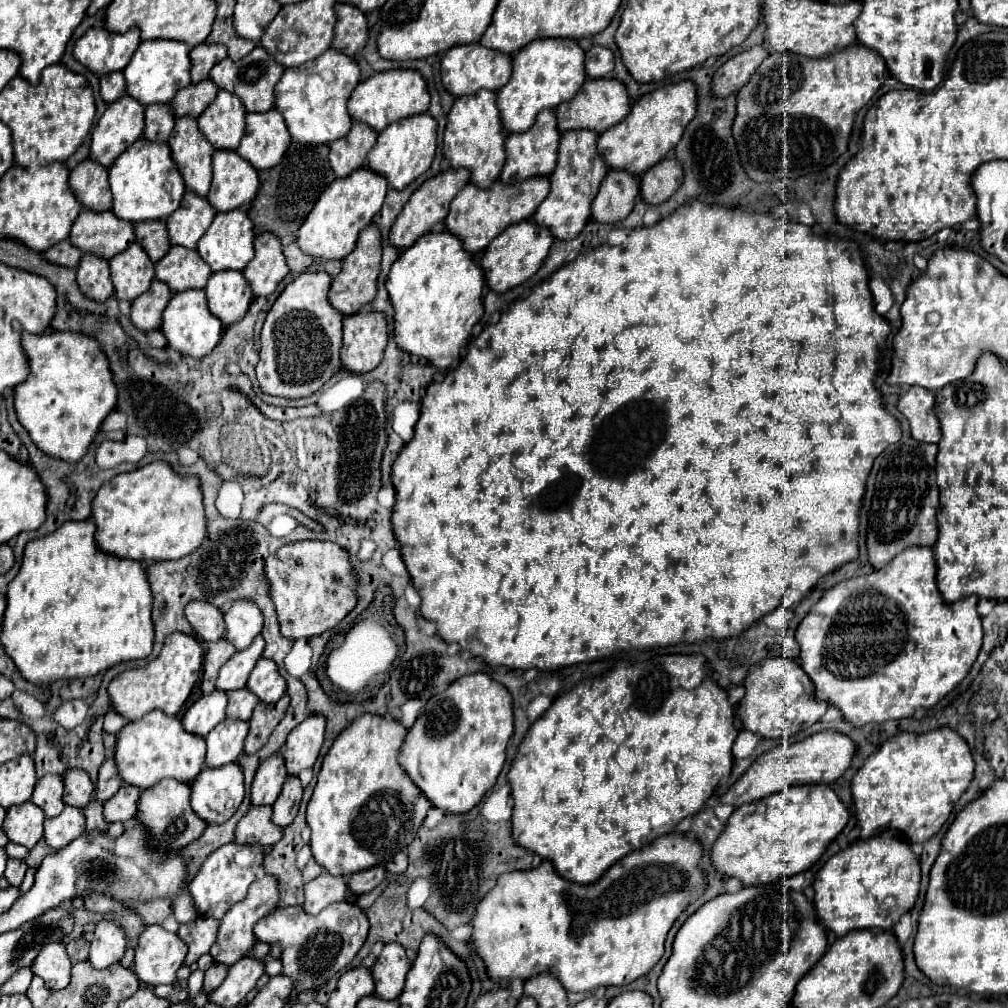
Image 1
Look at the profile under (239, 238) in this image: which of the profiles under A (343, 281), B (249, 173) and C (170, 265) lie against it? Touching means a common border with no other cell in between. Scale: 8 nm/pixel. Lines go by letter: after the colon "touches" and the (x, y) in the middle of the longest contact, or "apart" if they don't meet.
A: apart
B: touches (231, 210)
C: touches (204, 260)

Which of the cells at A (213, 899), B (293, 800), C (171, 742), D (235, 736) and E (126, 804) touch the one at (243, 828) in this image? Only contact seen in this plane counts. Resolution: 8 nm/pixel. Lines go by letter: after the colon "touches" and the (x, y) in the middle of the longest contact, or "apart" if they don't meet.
A: touches (249, 844)
B: touches (272, 820)
C: apart
D: apart
E: apart

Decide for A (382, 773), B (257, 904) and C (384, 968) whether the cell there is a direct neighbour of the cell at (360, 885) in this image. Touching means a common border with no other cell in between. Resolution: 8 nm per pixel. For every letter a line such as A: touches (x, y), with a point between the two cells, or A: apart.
A: touches (365, 869)
B: apart
C: apart

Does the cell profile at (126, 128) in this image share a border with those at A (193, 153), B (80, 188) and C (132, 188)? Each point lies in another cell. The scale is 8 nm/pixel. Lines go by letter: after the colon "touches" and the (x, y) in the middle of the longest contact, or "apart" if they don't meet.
A: apart
B: touches (97, 163)
C: touches (125, 149)

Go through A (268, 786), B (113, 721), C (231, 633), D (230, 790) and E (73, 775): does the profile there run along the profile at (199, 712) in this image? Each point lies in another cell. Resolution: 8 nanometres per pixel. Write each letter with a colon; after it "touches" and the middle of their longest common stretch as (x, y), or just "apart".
A: apart
B: apart
C: apart
D: apart
E: apart

